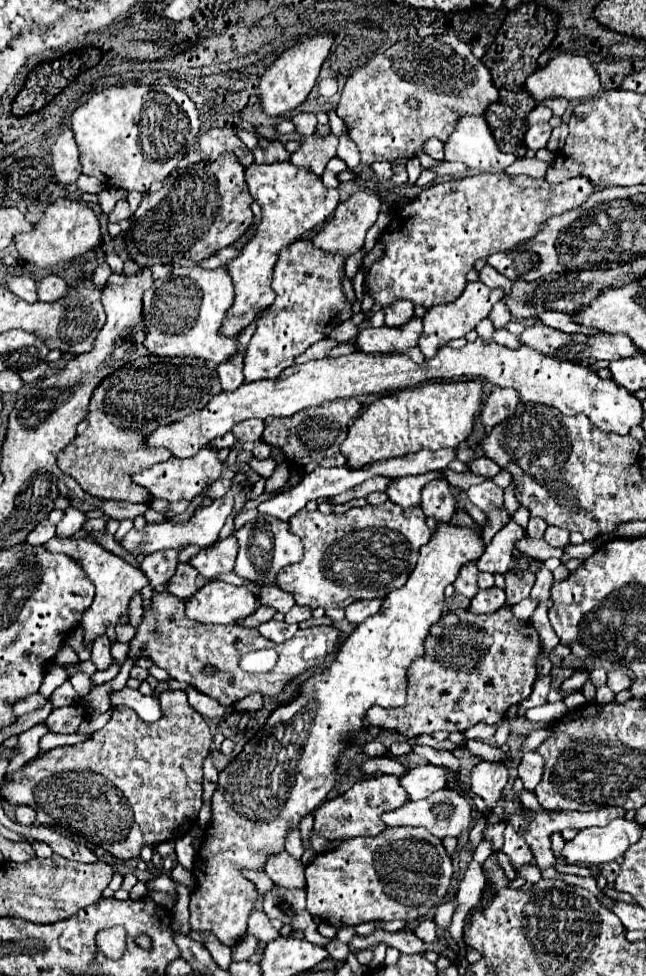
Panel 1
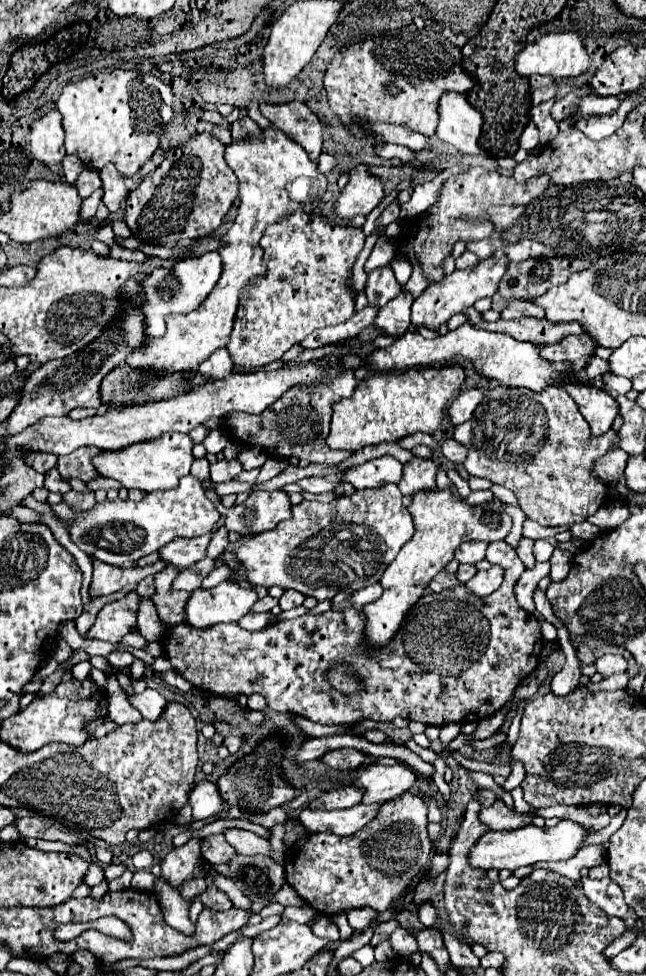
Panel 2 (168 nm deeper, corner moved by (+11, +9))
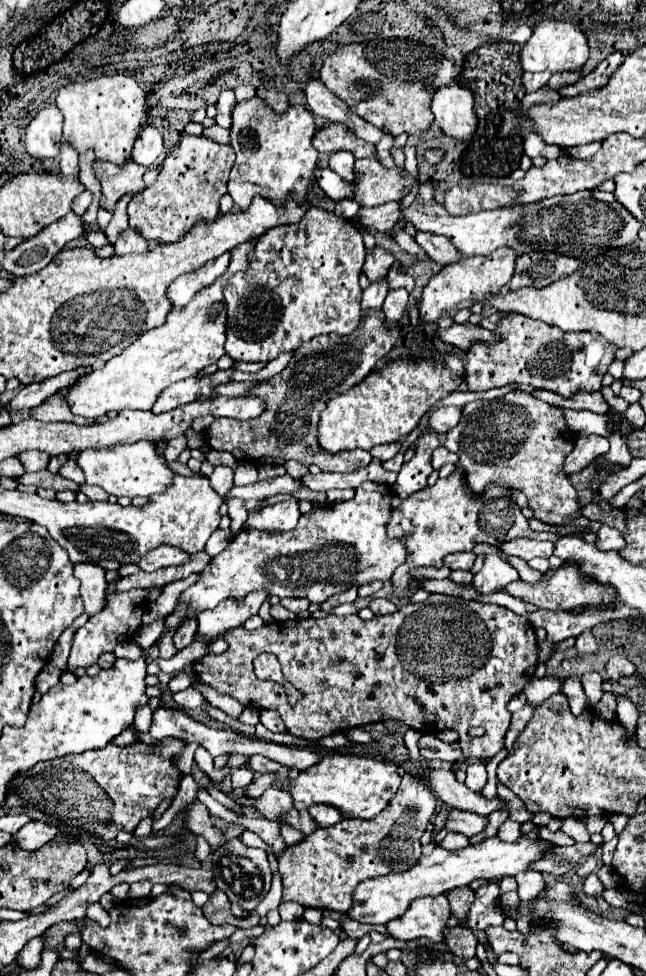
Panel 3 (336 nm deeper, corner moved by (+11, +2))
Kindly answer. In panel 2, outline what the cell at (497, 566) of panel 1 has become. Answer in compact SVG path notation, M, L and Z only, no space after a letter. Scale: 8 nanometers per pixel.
M464 542L462 546L456 548L454 558L458 562L466 562L466 564L476 564L486 556L486 548L488 542Z

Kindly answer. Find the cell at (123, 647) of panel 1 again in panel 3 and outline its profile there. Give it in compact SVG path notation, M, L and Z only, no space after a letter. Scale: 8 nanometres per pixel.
M193 641L188 647L178 651L170 659L158 658L156 660L161 671L166 673L174 673L184 669L185 666L201 659L208 653L207 645Z

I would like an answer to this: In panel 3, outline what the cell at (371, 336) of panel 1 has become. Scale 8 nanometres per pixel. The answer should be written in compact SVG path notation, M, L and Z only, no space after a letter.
M394 289L388 291L386 301L382 305L382 311L386 315L386 327L396 327L400 319L404 317L404 311L408 307L408 291L406 289Z

